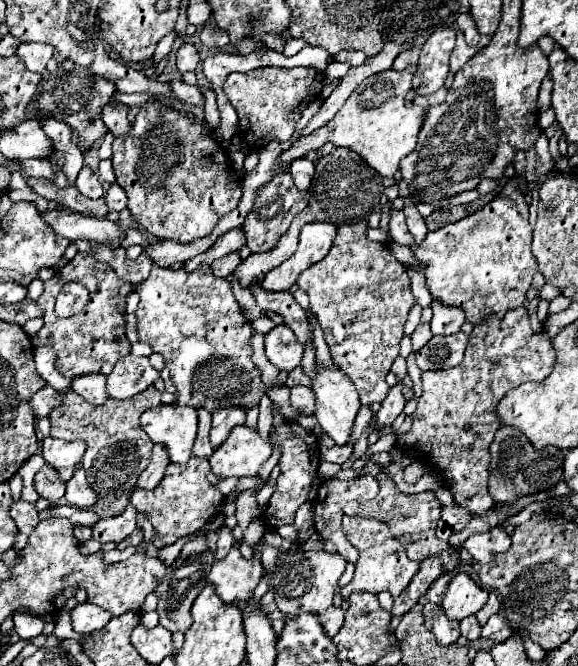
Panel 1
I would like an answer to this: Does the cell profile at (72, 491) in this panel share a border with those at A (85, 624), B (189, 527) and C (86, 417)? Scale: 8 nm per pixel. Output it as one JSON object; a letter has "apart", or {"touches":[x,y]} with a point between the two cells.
{"A":"apart","B":"apart","C":{"touches":[89,483]}}

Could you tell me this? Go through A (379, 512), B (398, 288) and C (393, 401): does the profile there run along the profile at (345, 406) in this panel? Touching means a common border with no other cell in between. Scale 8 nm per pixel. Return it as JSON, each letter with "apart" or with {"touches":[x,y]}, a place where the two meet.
{"A":"apart","B":{"touches":[349,378]},"C":"apart"}

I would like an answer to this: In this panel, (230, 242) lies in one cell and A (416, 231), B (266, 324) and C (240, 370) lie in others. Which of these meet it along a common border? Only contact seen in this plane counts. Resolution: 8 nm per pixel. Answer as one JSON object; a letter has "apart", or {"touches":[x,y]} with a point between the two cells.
{"A":"apart","B":"apart","C":{"touches":[195,269]}}

